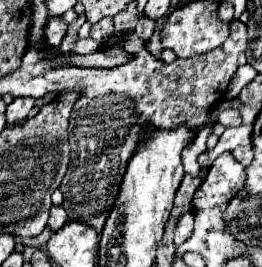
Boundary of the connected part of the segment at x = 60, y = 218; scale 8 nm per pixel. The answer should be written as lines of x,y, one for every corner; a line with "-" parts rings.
54,206
54,208
50,210
50,220
48,220
48,226
56,232
56,230
60,230
66,222
68,222
68,216
66,216
64,208
62,208
62,206

